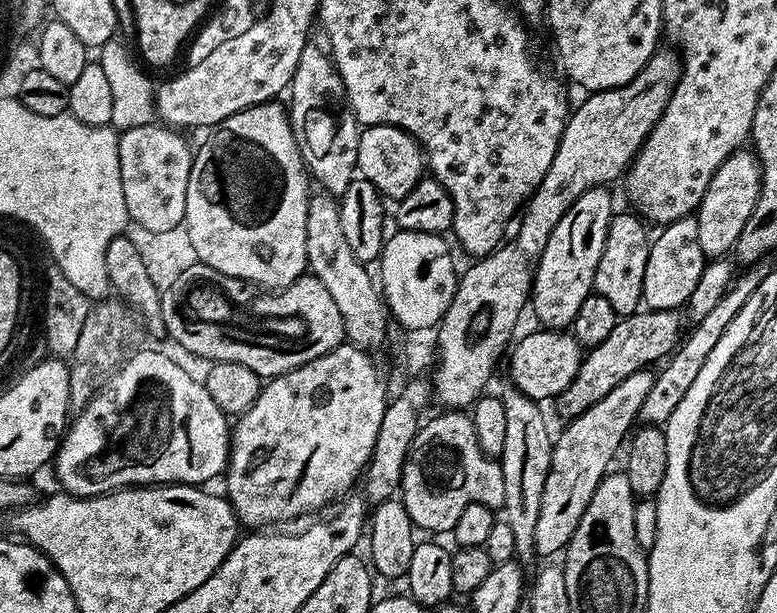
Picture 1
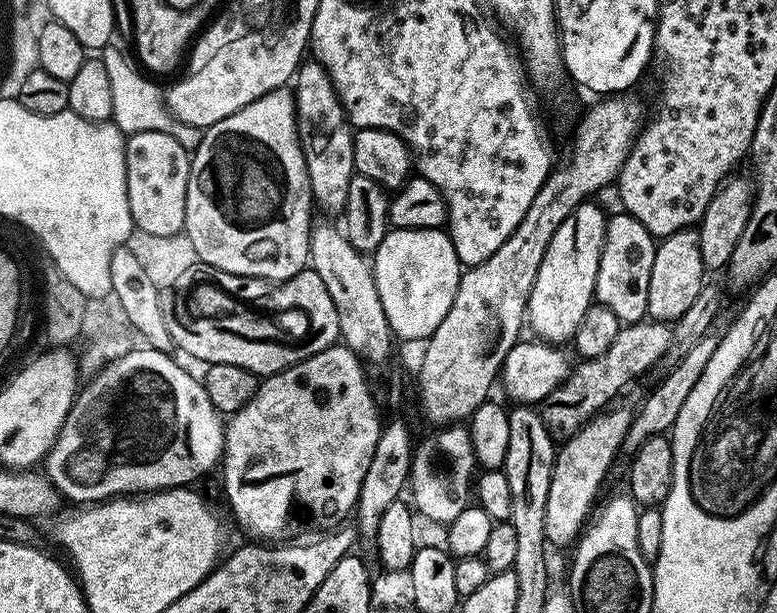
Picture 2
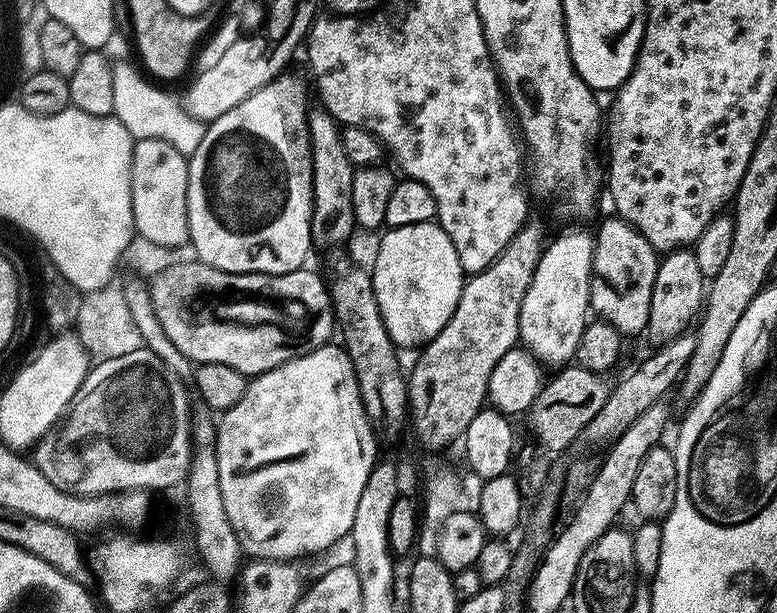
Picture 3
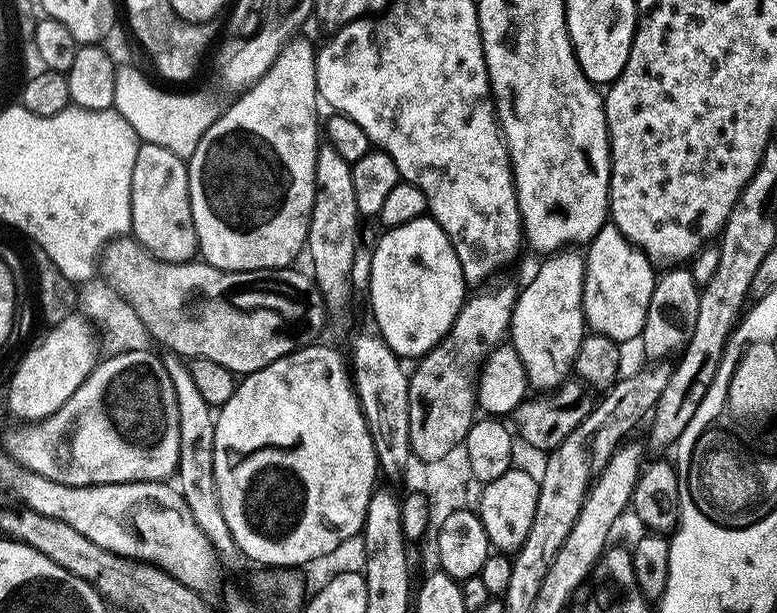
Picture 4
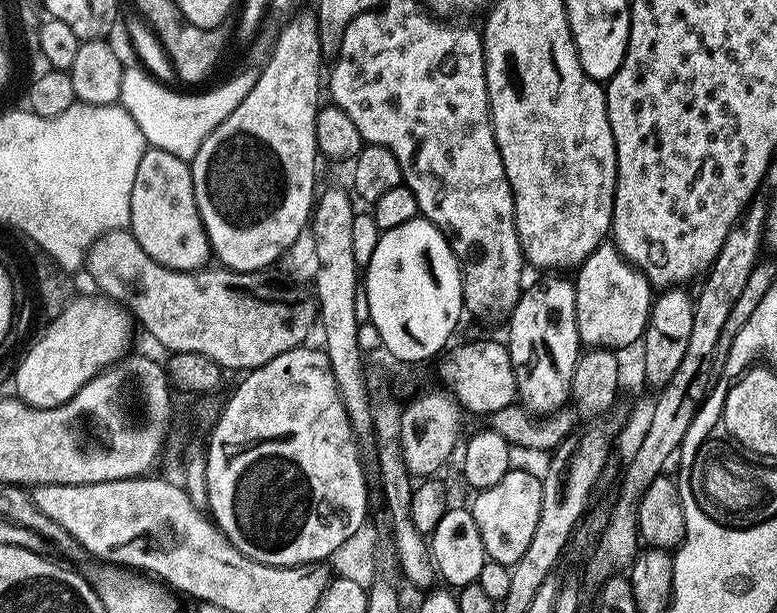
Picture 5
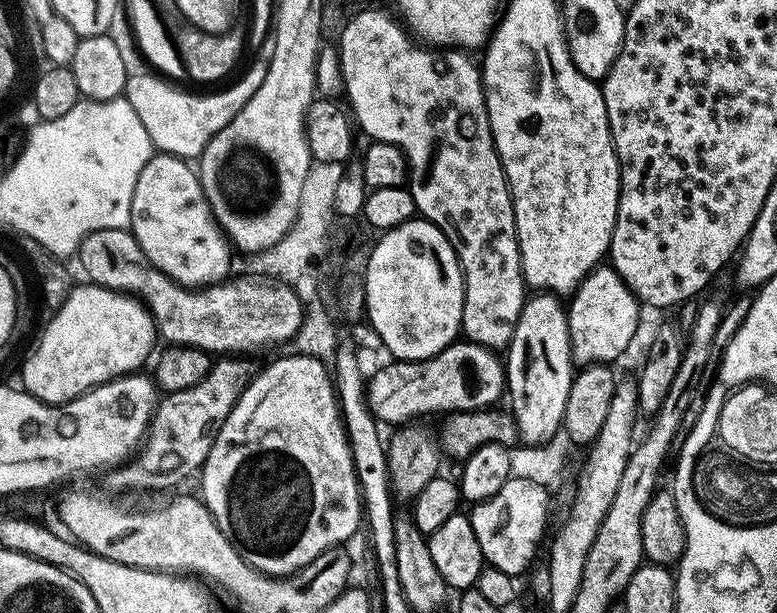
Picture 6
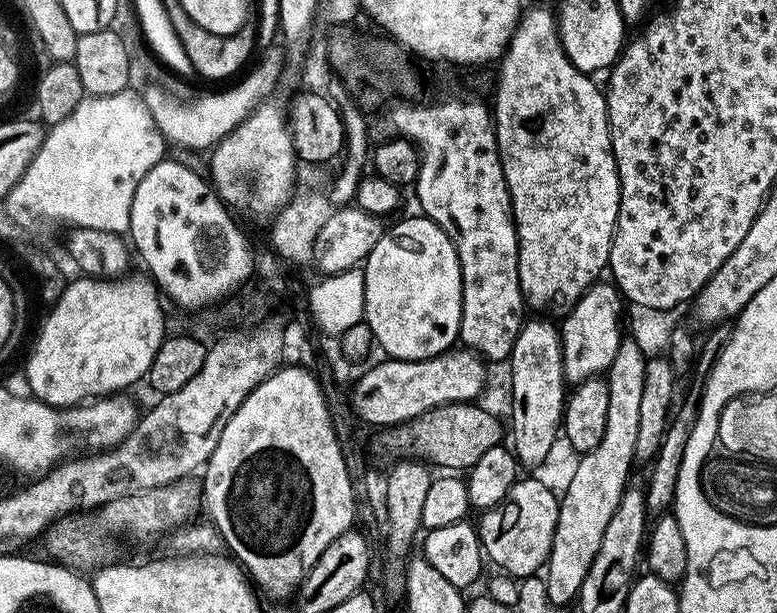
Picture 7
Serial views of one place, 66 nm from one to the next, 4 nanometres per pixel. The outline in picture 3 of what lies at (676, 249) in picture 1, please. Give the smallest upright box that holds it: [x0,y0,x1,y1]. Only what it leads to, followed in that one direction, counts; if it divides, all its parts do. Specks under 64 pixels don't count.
[646,250,706,345]

